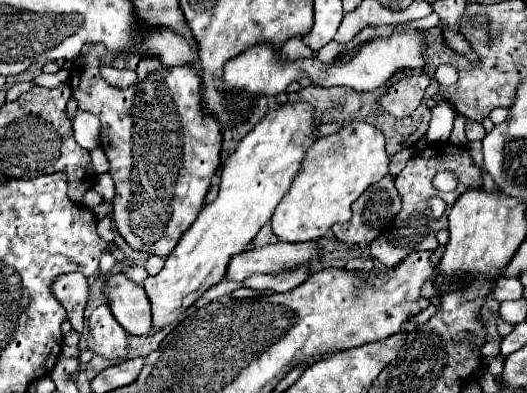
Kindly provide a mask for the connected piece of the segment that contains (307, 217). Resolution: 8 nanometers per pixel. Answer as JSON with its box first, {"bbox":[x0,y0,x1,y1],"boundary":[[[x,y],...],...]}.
{"bbox":[270,122,388,242],"boundary":[[[350,122],[340,132],[332,136],[322,136],[314,142],[314,146],[306,152],[302,172],[294,178],[290,192],[276,206],[276,212],[270,220],[272,232],[280,242],[310,242],[322,238],[332,224],[348,222],[352,212],[350,206],[358,200],[372,184],[380,182],[388,174],[388,154],[384,150],[384,136],[378,128],[366,122]]]}

